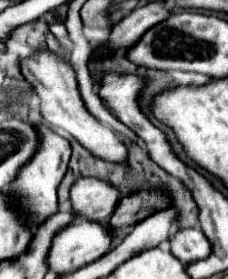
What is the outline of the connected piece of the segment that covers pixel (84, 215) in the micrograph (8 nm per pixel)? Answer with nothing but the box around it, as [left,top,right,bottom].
[69,177,119,223]

